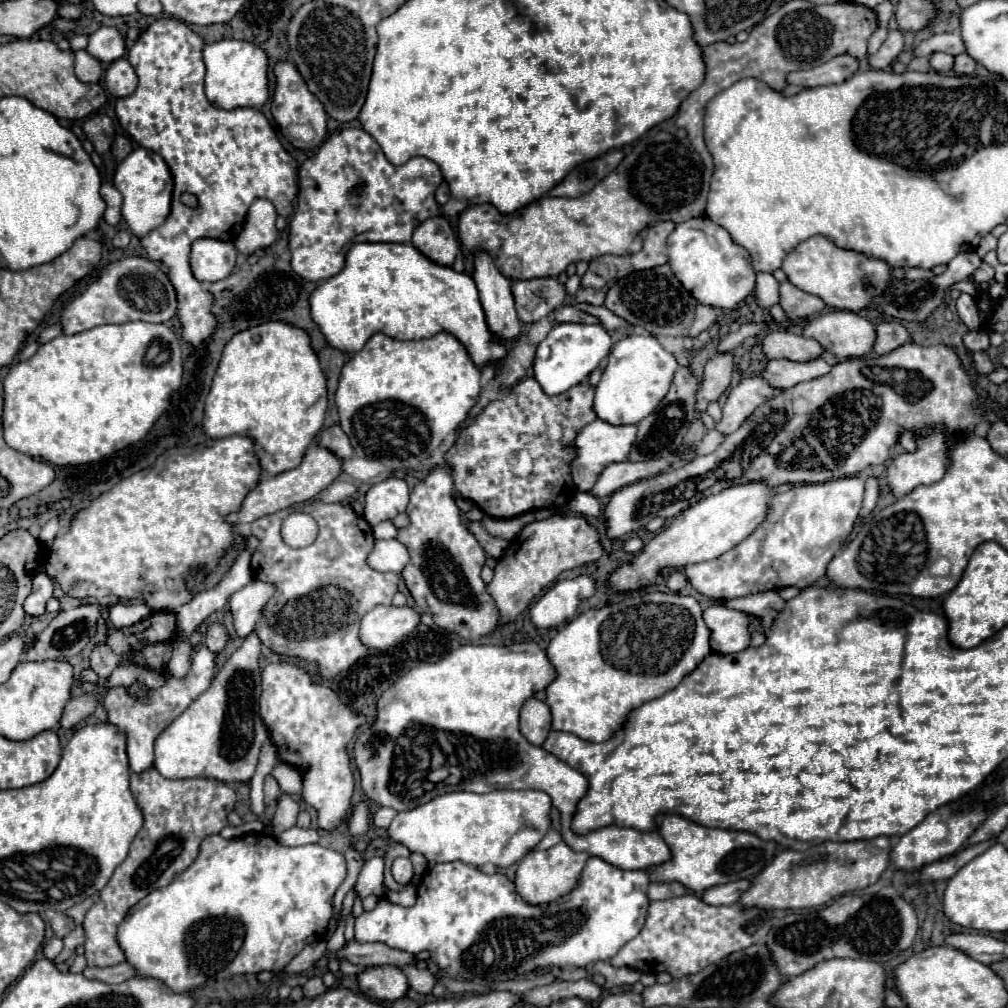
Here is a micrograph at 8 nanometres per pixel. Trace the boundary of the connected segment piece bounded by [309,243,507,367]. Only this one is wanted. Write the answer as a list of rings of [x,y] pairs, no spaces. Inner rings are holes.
[[[355,243],[345,255],[345,267],[329,277],[327,281],[319,283],[317,289],[309,295],[311,319],[319,327],[321,335],[325,337],[327,345],[345,353],[357,353],[363,349],[367,339],[375,333],[385,333],[387,337],[399,341],[411,339],[425,339],[433,337],[441,331],[453,333],[469,351],[471,359],[479,367],[491,367],[493,363],[501,361],[507,355],[505,345],[497,345],[489,327],[485,325],[485,313],[479,303],[477,287],[473,279],[465,273],[457,273],[451,267],[445,269],[443,265],[433,265],[427,257],[421,257],[417,249],[409,243]]]

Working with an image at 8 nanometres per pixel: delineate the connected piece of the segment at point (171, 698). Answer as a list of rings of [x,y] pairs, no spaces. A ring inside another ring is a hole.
[[[203,643],[197,645],[193,657],[191,657],[191,667],[189,673],[185,677],[173,677],[167,675],[165,683],[159,689],[147,689],[147,703],[137,701],[137,695],[129,693],[129,687],[111,687],[105,695],[103,707],[109,715],[109,723],[115,725],[127,741],[127,757],[129,757],[129,769],[135,773],[141,773],[149,767],[153,767],[153,741],[157,739],[157,735],[161,733],[161,729],[165,729],[165,725],[169,725],[169,721],[173,721],[173,717],[181,715],[193,699],[197,699],[213,681],[213,673],[215,673],[215,663],[217,663],[219,653],[209,651]]]

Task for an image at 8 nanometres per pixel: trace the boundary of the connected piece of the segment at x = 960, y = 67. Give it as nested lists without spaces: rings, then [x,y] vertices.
[[[961,53],[961,55],[955,57],[955,67],[953,67],[955,73],[959,73],[959,75],[973,75],[975,67],[977,67],[977,63],[967,53]]]

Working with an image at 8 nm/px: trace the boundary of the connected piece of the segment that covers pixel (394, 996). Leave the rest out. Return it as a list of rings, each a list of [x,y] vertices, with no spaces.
[[[393,965],[365,967],[357,975],[357,983],[367,997],[379,1001],[397,1001],[407,993],[409,987],[403,971]]]

